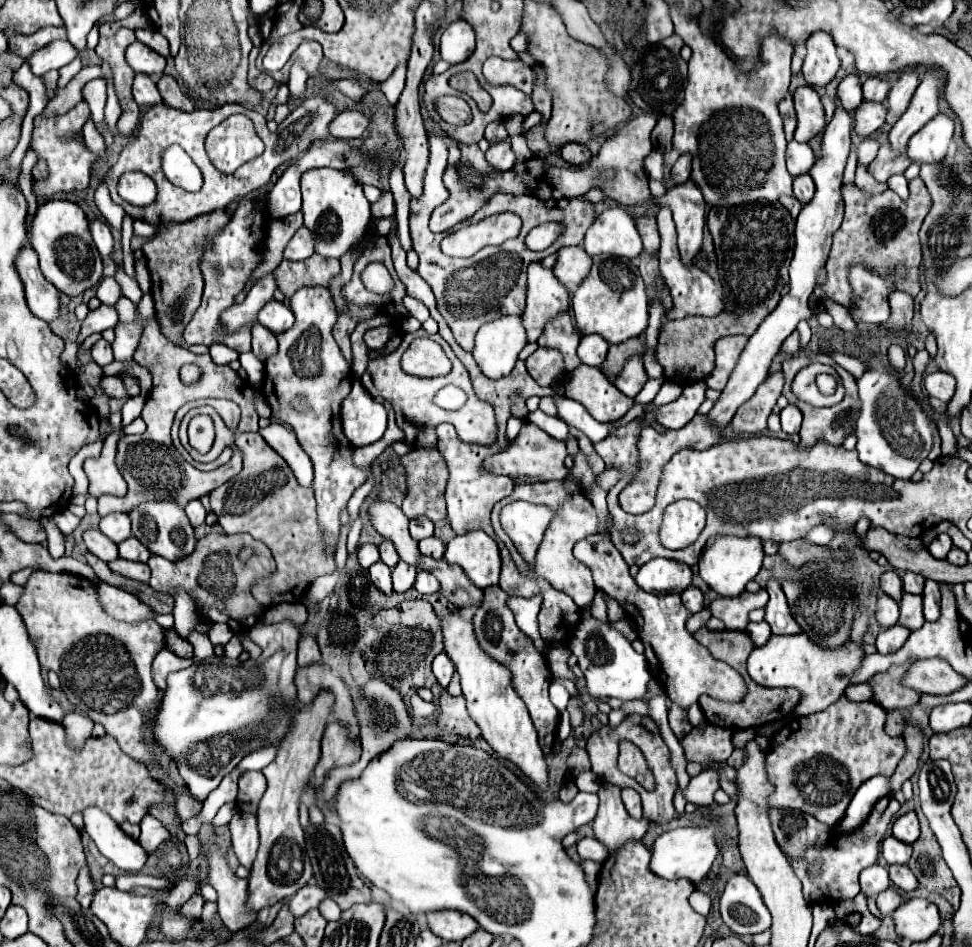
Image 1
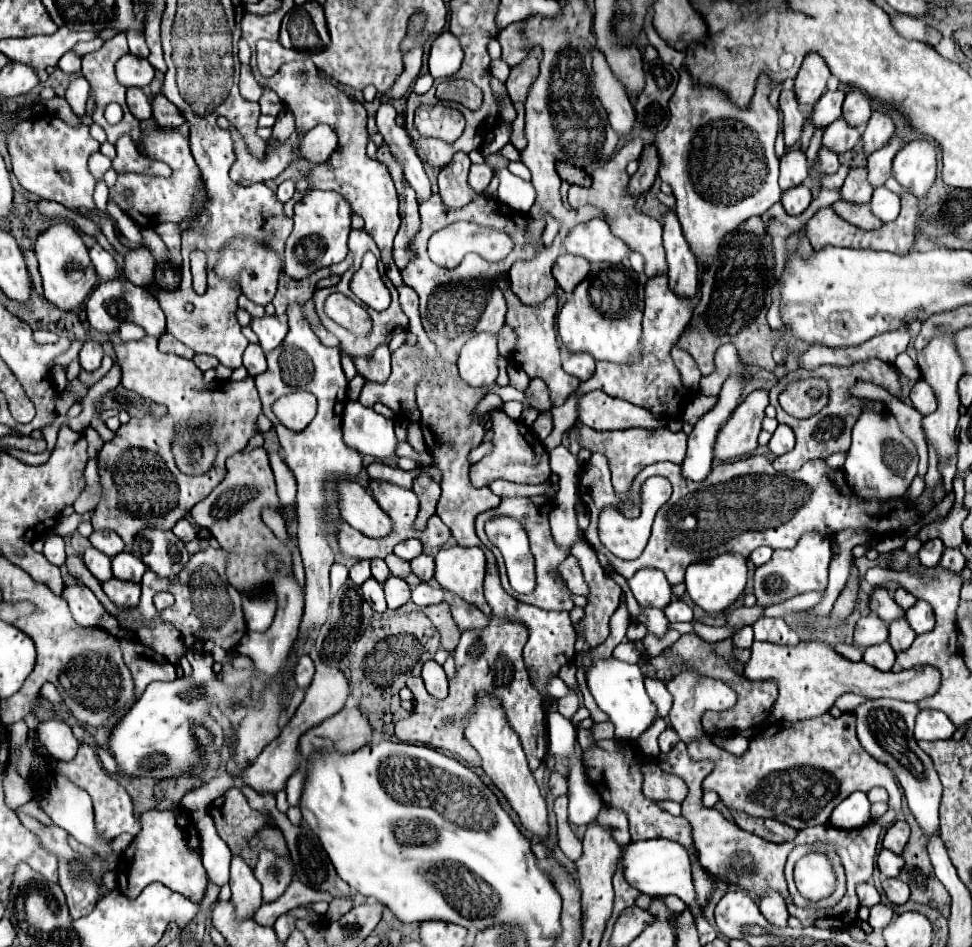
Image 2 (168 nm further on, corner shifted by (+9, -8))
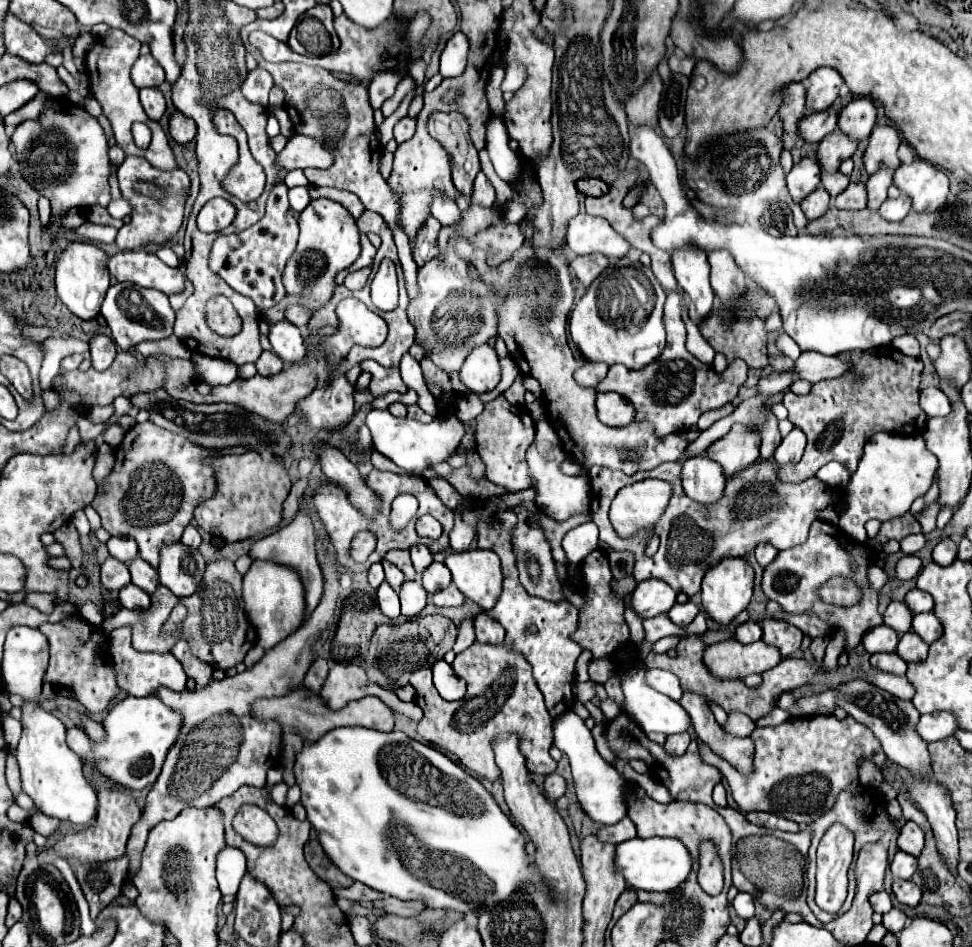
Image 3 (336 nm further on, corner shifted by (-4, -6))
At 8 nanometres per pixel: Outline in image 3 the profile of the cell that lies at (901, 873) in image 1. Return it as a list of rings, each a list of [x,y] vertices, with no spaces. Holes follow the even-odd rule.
[[[905,879],[893,881],[893,895],[897,897],[899,903],[909,907],[917,907],[917,903],[921,901],[921,889],[913,881],[905,881]]]

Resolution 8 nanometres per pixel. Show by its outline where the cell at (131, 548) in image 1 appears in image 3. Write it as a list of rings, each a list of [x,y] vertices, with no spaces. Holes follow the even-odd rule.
[[[135,557],[131,563],[129,563],[129,573],[131,573],[131,581],[133,585],[137,585],[139,589],[143,589],[145,593],[153,593],[159,585],[159,575],[157,571],[147,563],[143,561],[141,557]]]

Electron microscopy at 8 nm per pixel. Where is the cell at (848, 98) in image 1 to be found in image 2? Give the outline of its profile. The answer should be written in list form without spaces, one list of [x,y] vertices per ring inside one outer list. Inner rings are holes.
[[[828,91],[820,97],[820,101],[814,107],[812,123],[816,127],[828,127],[842,115],[842,103],[844,103],[844,91]]]

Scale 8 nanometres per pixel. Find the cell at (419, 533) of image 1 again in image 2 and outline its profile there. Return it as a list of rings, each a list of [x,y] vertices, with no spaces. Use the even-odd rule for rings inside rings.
[[[408,539],[408,541],[402,541],[394,547],[394,555],[410,561],[414,557],[418,557],[422,553],[422,543],[418,539]]]

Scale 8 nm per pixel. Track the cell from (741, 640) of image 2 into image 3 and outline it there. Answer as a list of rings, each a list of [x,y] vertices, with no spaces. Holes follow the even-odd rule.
[[[747,621],[735,629],[735,639],[739,643],[753,643],[761,639],[761,625],[755,621]]]

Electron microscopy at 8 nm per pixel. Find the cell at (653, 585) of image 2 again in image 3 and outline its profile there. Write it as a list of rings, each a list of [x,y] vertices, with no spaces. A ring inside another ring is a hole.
[[[647,579],[637,583],[631,595],[631,609],[643,619],[655,617],[659,613],[667,613],[675,605],[675,597],[677,593],[665,585],[665,581]]]

